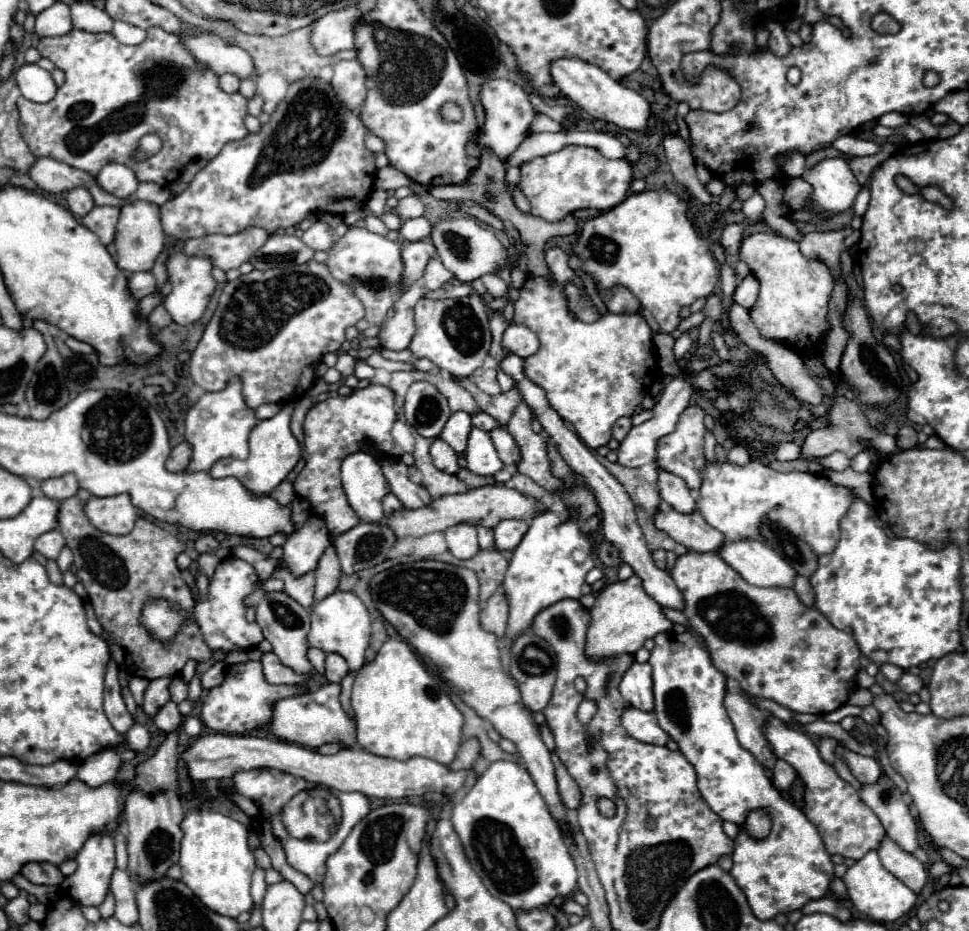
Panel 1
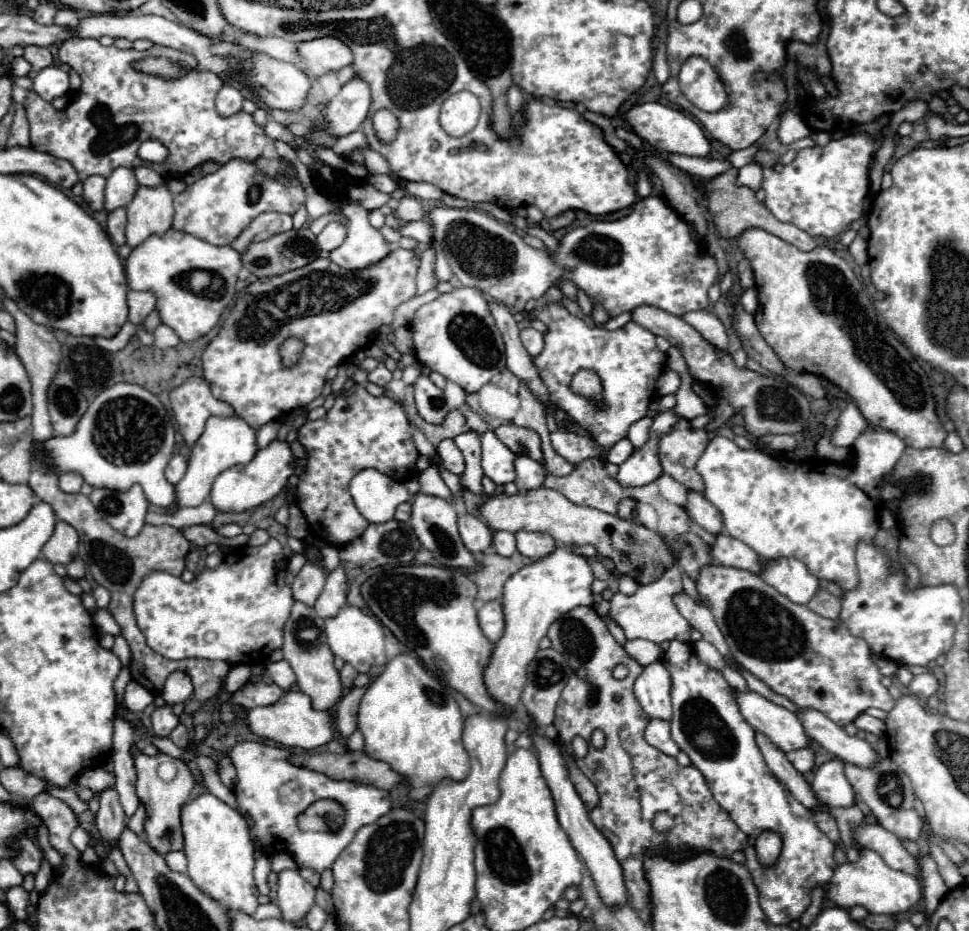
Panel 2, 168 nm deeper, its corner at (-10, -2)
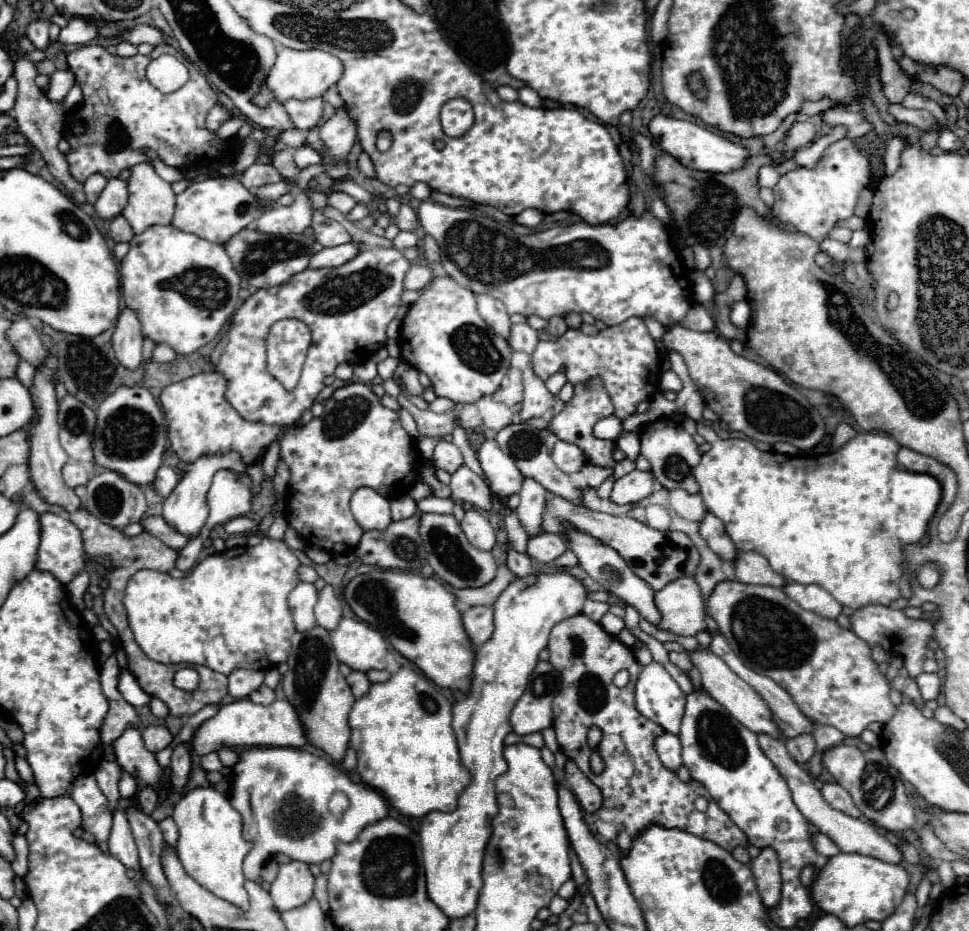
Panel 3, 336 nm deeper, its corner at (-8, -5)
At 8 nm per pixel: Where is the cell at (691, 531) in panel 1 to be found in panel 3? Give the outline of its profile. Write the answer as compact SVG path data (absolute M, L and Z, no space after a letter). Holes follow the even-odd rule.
M737 552L733 560L735 576L739 582L745 584L763 584L763 586L775 586L781 588L785 584L785 578L777 574L769 562L757 554L757 552Z

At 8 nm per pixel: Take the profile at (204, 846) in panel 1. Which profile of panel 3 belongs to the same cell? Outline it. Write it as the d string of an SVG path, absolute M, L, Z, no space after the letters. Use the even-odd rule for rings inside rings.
M215 788L189 790L173 810L173 820L179 828L177 856L185 872L215 896L235 904L241 910L249 908L249 894L245 890L243 860L251 844L241 836L241 814Z

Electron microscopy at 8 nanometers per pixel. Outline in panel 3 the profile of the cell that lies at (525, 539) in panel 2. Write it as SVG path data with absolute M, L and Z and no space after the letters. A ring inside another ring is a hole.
M537 534L527 542L527 556L537 562L553 562L567 550L567 544L557 534Z

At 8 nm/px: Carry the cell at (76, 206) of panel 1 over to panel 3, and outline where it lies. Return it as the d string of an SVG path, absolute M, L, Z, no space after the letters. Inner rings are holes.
M93 174L93 176L89 176L85 180L83 188L85 188L85 194L87 194L87 202L89 204L95 204L97 202L97 198L99 198L101 190L105 188L105 184L107 184L107 178L103 174Z

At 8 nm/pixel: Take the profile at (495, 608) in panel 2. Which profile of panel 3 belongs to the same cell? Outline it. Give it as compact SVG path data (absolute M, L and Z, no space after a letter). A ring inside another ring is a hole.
M475 606L463 612L463 626L473 646L485 644L493 636L493 610L489 606Z

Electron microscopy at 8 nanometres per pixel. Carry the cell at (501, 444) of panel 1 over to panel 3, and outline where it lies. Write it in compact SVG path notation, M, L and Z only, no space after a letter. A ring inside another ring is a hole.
M523 478L521 504L517 506L517 516L529 536L541 534L541 512L547 500L547 490L535 478Z

